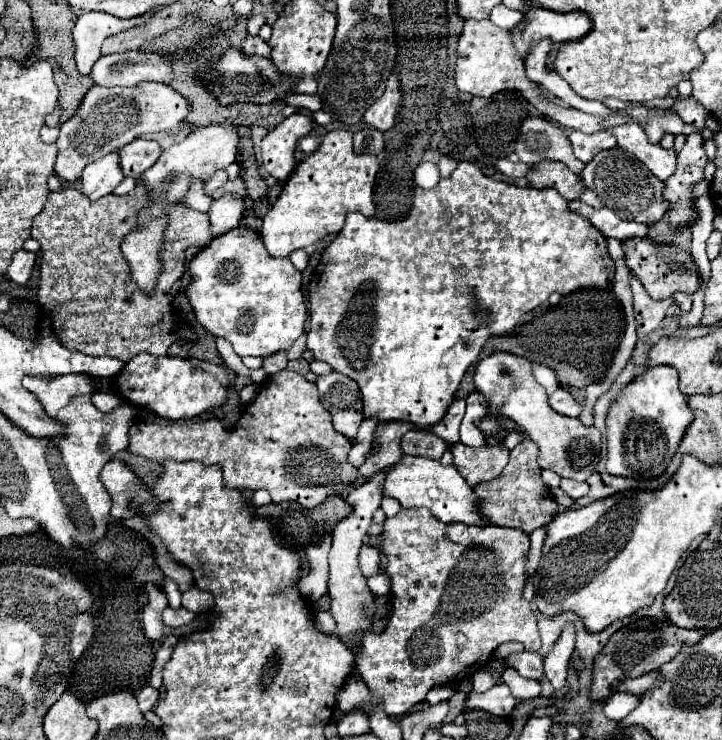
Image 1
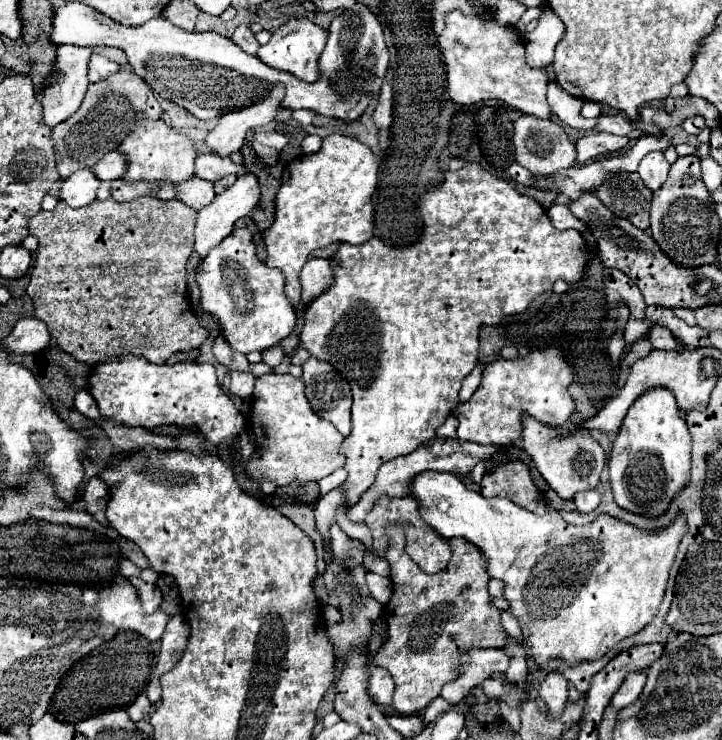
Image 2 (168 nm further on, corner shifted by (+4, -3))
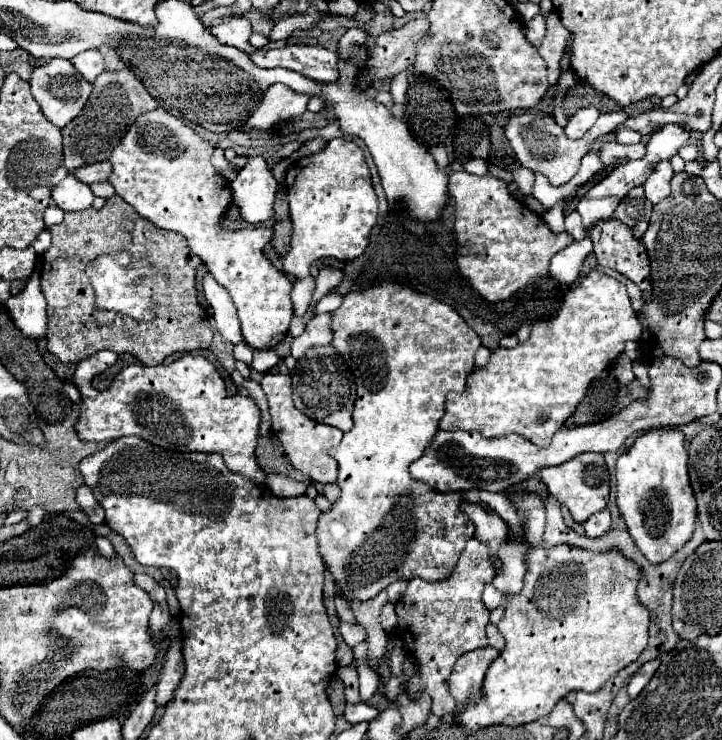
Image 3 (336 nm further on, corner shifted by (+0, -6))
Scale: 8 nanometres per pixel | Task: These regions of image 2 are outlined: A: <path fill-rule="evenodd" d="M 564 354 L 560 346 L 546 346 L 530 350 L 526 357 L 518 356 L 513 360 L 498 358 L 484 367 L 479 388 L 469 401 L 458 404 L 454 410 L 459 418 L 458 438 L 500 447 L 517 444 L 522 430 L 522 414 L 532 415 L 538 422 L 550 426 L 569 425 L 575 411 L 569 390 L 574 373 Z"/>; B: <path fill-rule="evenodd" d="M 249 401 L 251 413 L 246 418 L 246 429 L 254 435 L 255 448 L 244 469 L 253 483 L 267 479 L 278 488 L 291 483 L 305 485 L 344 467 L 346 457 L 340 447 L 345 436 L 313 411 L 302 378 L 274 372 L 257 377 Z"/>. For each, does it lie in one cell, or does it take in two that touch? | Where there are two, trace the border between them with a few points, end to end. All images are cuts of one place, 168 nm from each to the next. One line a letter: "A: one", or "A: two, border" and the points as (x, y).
A: one
B: one

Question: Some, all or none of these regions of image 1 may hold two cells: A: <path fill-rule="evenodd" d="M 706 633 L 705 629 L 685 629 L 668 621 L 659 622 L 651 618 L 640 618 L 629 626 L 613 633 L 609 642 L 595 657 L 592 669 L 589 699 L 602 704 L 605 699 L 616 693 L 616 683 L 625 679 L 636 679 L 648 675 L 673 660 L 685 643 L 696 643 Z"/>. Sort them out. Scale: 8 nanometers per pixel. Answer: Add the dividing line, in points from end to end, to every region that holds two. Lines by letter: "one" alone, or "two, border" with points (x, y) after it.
A: one

